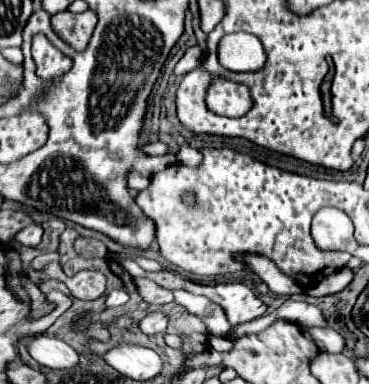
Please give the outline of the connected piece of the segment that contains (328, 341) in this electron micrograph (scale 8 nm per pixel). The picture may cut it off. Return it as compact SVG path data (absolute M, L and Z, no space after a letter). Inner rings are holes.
M303 327L303 335L315 341L315 345L327 353L341 353L345 345L345 339L331 327Z

